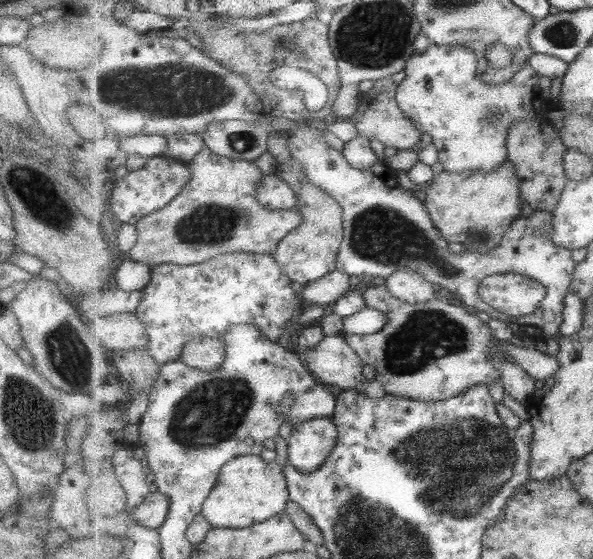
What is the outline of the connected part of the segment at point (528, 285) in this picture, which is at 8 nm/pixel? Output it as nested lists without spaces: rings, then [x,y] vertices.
[[[497,275],[483,280],[480,295],[485,303],[509,317],[534,314],[548,289],[529,275]]]

